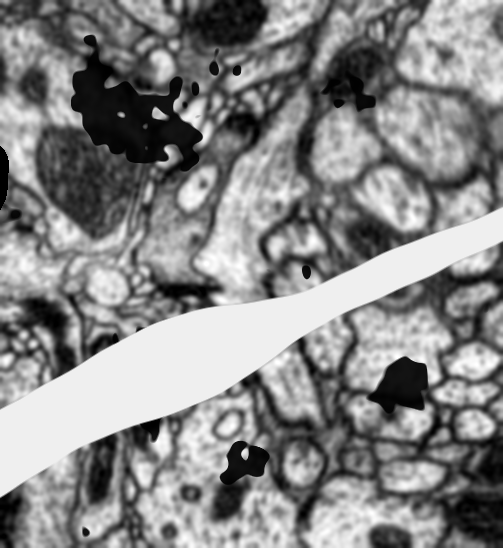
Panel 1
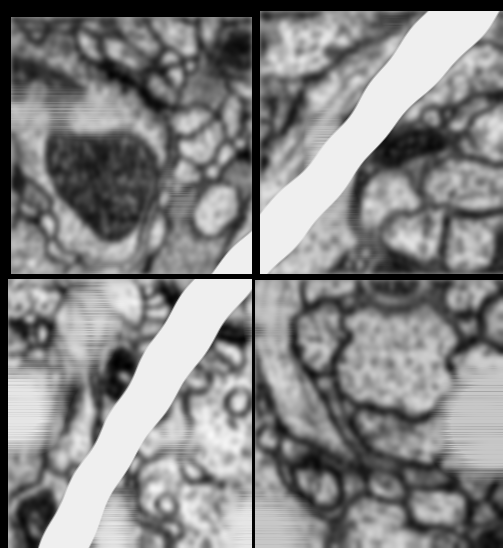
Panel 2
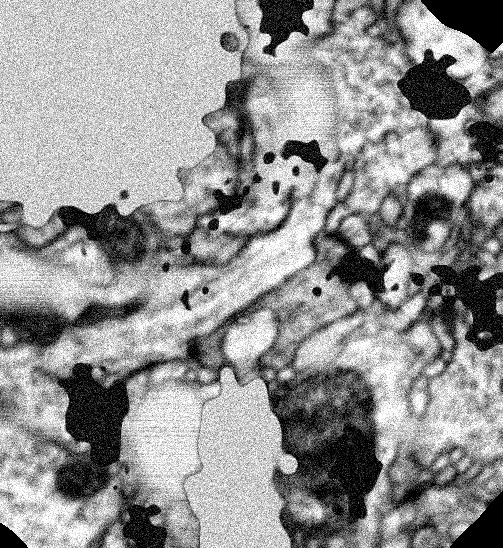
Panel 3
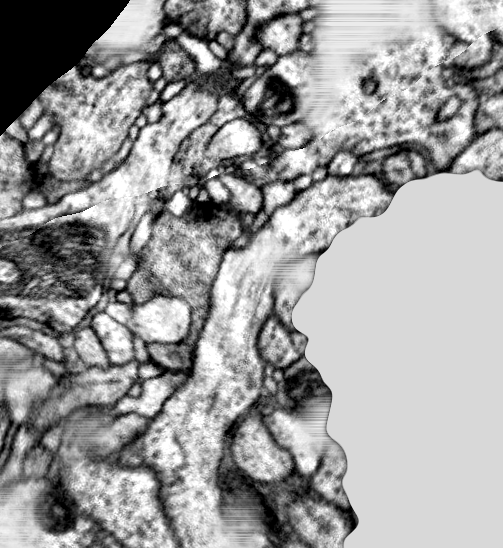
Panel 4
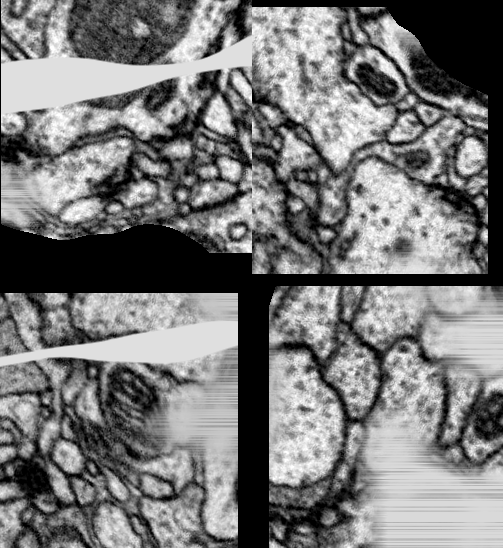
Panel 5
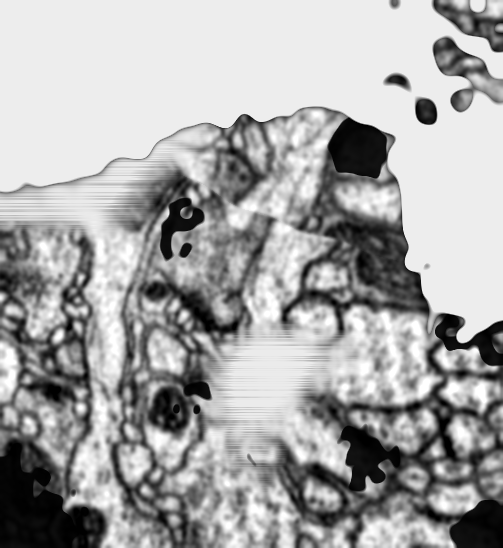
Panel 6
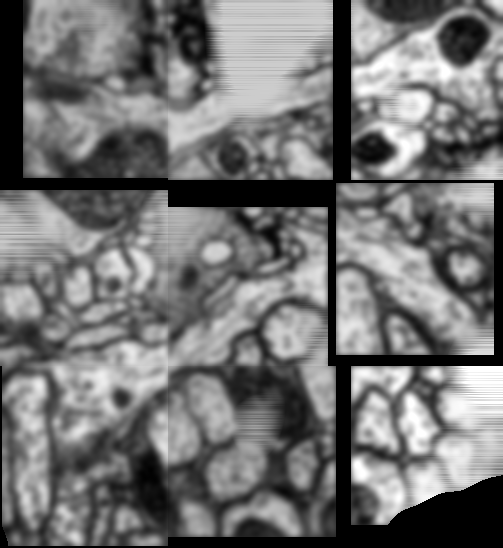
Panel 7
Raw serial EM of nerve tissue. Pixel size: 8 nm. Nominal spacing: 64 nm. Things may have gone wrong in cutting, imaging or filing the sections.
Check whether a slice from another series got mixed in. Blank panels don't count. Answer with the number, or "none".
5

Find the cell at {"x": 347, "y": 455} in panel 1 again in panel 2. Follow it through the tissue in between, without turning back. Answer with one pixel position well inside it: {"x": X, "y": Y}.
{"x": 383, "y": 486}

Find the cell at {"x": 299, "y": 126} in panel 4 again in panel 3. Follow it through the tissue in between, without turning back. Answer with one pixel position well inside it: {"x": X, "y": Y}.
{"x": 390, "y": 208}

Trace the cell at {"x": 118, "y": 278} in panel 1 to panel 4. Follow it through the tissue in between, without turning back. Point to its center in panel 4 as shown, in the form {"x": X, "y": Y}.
{"x": 237, "y": 138}

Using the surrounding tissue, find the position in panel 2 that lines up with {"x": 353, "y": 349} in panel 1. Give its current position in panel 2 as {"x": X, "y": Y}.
{"x": 352, "y": 352}

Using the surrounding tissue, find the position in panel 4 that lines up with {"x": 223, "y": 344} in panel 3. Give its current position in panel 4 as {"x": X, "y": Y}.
{"x": 170, "y": 345}

